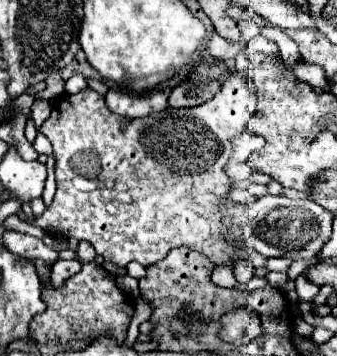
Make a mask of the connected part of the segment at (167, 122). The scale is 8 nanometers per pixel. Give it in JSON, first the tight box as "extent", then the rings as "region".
{"extent":[18,67,256,267],"region":[[[230,67],[230,77],[214,99],[196,107],[166,107],[160,113],[150,113],[138,119],[112,113],[106,107],[104,97],[90,87],[56,99],[52,115],[40,127],[40,133],[50,139],[58,159],[56,197],[40,217],[28,217],[24,211],[20,211],[18,217],[40,227],[52,237],[90,241],[98,255],[118,267],[126,267],[130,261],[138,261],[144,267],[156,265],[176,247],[198,251],[214,265],[234,265],[236,257],[248,259],[238,223],[242,217],[240,213],[246,213],[246,207],[228,199],[228,193],[234,189],[234,181],[224,169],[232,155],[230,141],[246,131],[246,123],[254,111],[256,95],[252,81],[242,79],[236,67]]]}

